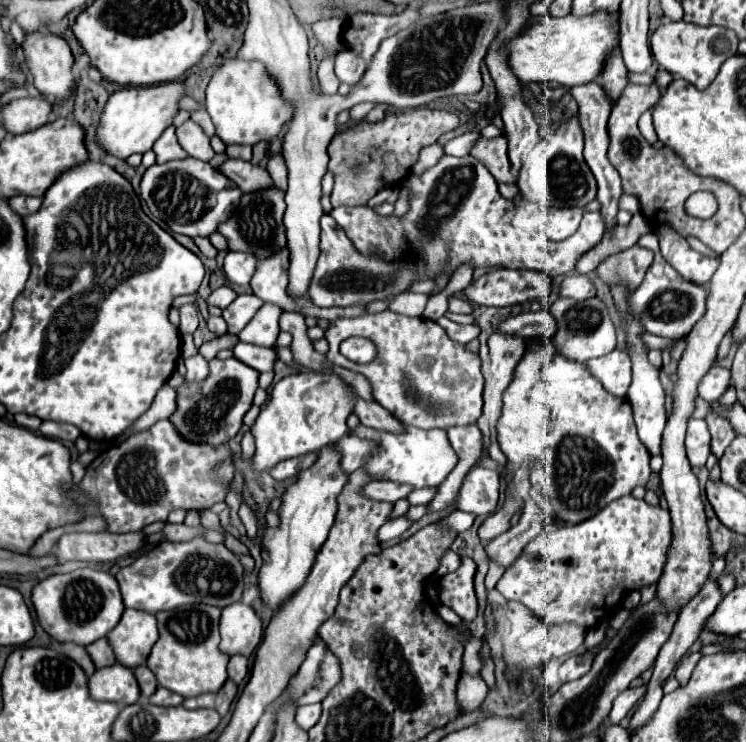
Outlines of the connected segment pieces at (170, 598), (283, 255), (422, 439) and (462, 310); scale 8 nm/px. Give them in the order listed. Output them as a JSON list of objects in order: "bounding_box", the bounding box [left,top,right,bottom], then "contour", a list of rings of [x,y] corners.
[{"bounding_box":[116,538,244,614],"contour":[[[194,538],[190,542],[164,540],[156,548],[140,554],[130,566],[124,566],[116,574],[116,580],[126,608],[150,614],[184,604],[212,604],[224,608],[242,598],[244,568],[224,544],[212,544],[204,538]]]},{"bounding_box":[252,248,365,321],"contour":[[[288,248],[268,256],[268,260],[262,260],[256,266],[256,272],[252,276],[252,292],[262,298],[264,302],[280,304],[283,311],[299,312],[306,317],[314,316],[334,321],[339,317],[357,317],[365,311],[364,306],[320,308],[312,302],[294,300],[288,292]]]},{"bounding_box":[354,424,458,488],"contour":[[[360,424],[354,430],[354,434],[358,434],[360,438],[374,440],[378,444],[376,456],[364,466],[364,470],[368,470],[378,480],[394,480],[402,484],[412,484],[416,488],[440,486],[442,480],[458,464],[458,456],[454,448],[448,444],[448,436],[444,430],[420,430],[406,426],[402,434],[390,434],[390,432],[376,432]]]},{"bounding_box":[448,296,472,314],"contour":[[[450,296],[448,298],[448,302],[450,302],[450,312],[456,312],[456,314],[472,314],[472,304],[468,302],[468,300],[464,300],[464,298],[458,298],[458,296]]]}]

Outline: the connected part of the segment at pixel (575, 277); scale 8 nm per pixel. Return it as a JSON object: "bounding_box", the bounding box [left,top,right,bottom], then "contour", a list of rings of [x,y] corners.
{"bounding_box":[560,274,596,298],"contour":[[[570,274],[564,278],[562,282],[562,290],[560,296],[570,296],[570,298],[578,298],[580,294],[596,294],[596,286],[592,284],[592,280],[584,274]]]}

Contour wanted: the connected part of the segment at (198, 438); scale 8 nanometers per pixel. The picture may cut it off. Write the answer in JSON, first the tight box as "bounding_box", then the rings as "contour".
{"bounding_box":[170,358,258,446],"contour":[[[236,358],[228,360],[210,360],[210,376],[204,380],[204,384],[188,384],[184,382],[182,388],[178,388],[178,408],[170,416],[176,430],[192,442],[204,442],[212,446],[226,444],[230,438],[236,436],[236,432],[242,426],[244,414],[252,406],[254,392],[258,388],[258,372],[248,368]]]}

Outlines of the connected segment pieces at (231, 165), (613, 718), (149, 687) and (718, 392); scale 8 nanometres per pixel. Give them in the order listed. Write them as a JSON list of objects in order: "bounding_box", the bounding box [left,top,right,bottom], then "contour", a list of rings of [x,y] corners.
[{"bounding_box":[220,160,272,192],"contour":[[[226,160],[220,170],[242,188],[242,192],[258,192],[272,188],[272,178],[266,168],[252,166],[246,160]]]},{"bounding_box":[610,686,646,724],"contour":[[[638,686],[638,688],[628,688],[626,692],[622,692],[616,700],[614,706],[610,710],[610,722],[618,724],[630,710],[632,706],[646,694],[646,686]]]},{"bounding_box":[134,666,158,700],"contour":[[[146,666],[134,668],[134,676],[136,676],[138,686],[140,686],[140,700],[148,700],[156,692],[156,686],[158,686],[156,676]]]},{"bounding_box":[698,368,730,402],"contour":[[[710,368],[710,372],[698,384],[698,396],[704,398],[706,402],[714,402],[722,396],[728,382],[730,382],[730,370]]]}]

